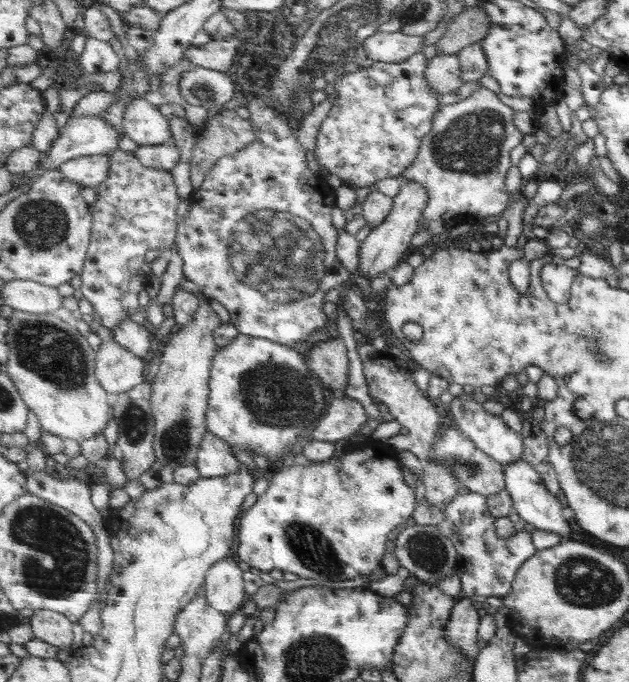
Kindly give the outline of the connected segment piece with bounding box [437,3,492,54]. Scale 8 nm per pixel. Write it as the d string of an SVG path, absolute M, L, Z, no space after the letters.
M479 3L462 11L440 37L438 54L459 54L464 47L482 42L490 34L491 24L490 15Z

